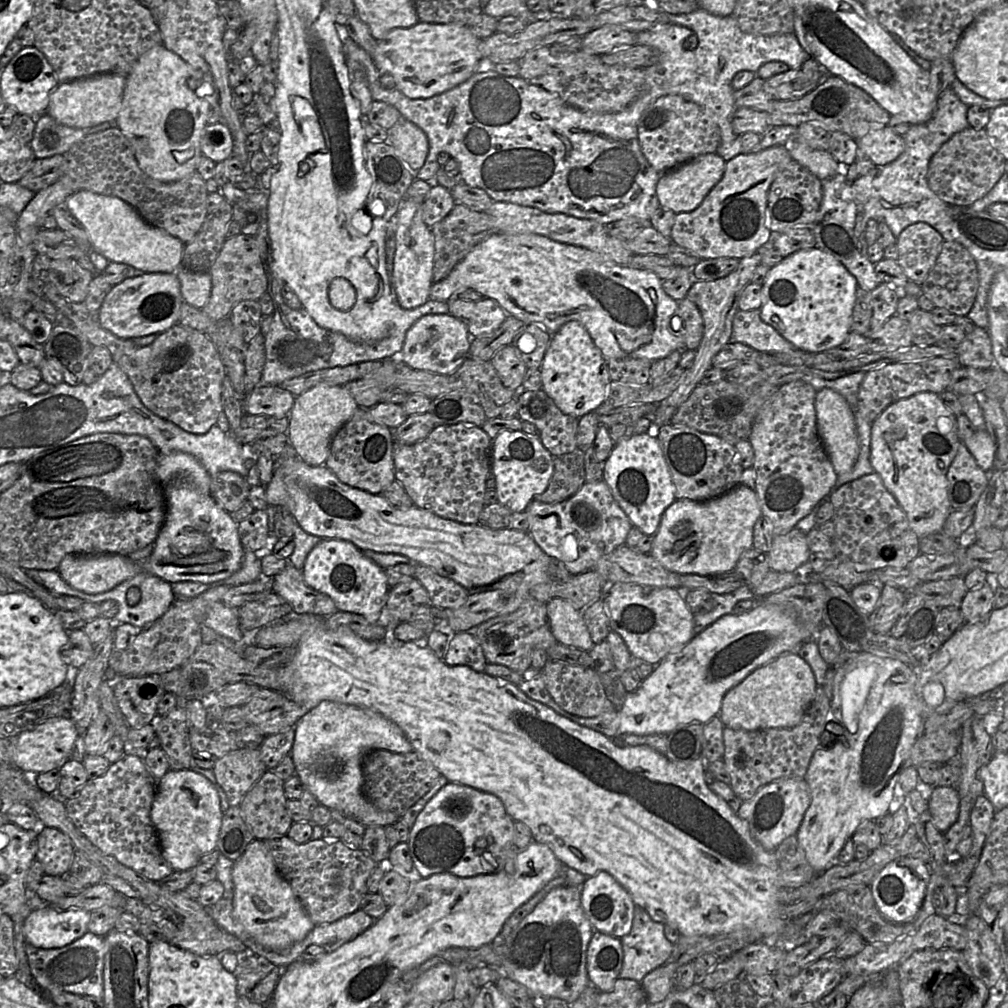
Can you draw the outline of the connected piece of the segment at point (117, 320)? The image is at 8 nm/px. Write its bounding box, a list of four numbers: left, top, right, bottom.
[98,273,183,339]

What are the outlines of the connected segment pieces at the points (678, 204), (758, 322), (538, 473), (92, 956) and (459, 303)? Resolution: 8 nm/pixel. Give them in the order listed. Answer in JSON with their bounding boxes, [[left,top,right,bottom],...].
[[656,153,726,214],[730,309,799,353],[491,430,554,512],[25,931,104,999],[448,297,506,337]]

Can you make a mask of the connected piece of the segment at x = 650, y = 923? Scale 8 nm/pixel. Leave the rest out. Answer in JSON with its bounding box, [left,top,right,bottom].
[620,905,674,983]

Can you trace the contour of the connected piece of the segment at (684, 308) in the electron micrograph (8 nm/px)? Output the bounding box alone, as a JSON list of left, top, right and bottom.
[675,297,704,351]

